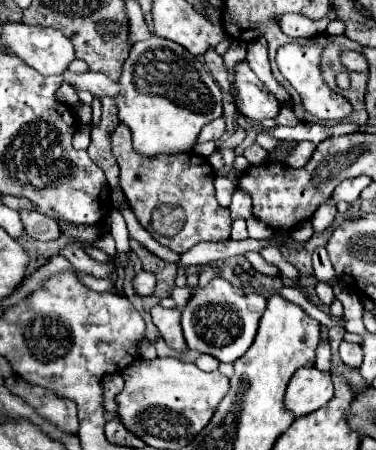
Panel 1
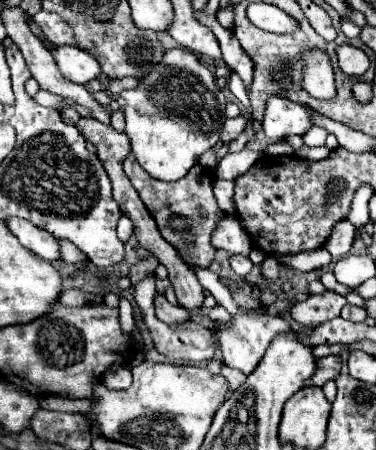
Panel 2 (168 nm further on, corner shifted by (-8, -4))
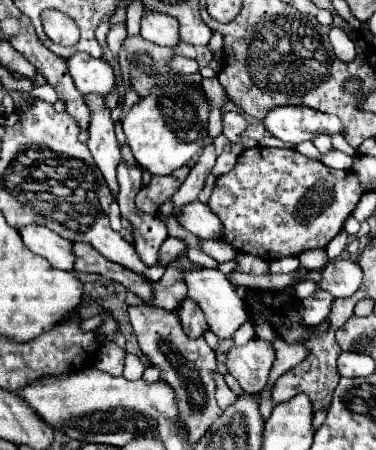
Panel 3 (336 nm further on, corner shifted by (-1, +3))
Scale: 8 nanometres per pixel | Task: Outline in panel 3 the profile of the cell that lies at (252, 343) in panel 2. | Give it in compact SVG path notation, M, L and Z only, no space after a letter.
M253 337L245 345L233 345L225 355L227 371L239 381L245 393L261 393L267 383L269 369L275 361L273 345Z

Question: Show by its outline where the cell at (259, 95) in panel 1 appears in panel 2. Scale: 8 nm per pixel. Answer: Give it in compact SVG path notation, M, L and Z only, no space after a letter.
M272 96L266 104L266 114L262 120L262 130L272 140L284 140L288 136L304 136L314 126L308 108L284 100L282 96Z

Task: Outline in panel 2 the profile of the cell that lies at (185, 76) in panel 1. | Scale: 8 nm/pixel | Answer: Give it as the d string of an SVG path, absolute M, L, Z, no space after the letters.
M168 50L164 60L156 64L156 72L141 78L141 83L136 90L124 92L126 98L126 136L130 138L132 154L136 156L138 164L156 180L174 182L188 174L188 170L198 162L198 158L216 146L220 140L220 132L226 120L224 108L226 100L222 90L216 86L212 72L192 54L186 50Z

